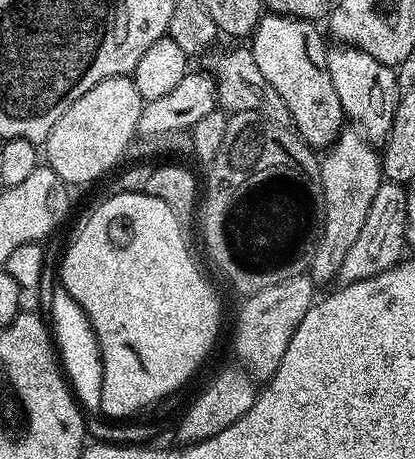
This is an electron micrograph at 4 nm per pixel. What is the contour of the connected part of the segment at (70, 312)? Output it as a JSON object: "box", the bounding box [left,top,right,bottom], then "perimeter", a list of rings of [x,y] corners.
{"box":[48,284,102,414],"perimeter":[[[59,284],[53,286],[48,322],[57,348],[61,369],[64,371],[69,387],[83,411],[88,414],[90,412],[99,413],[102,398],[102,358],[96,333],[90,324],[88,314],[66,292],[64,286]]]}

